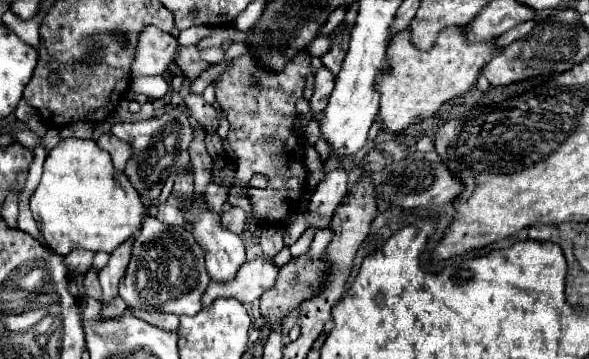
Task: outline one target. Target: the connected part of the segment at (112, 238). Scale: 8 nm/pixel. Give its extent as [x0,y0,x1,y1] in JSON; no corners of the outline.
[30,139,146,255]

